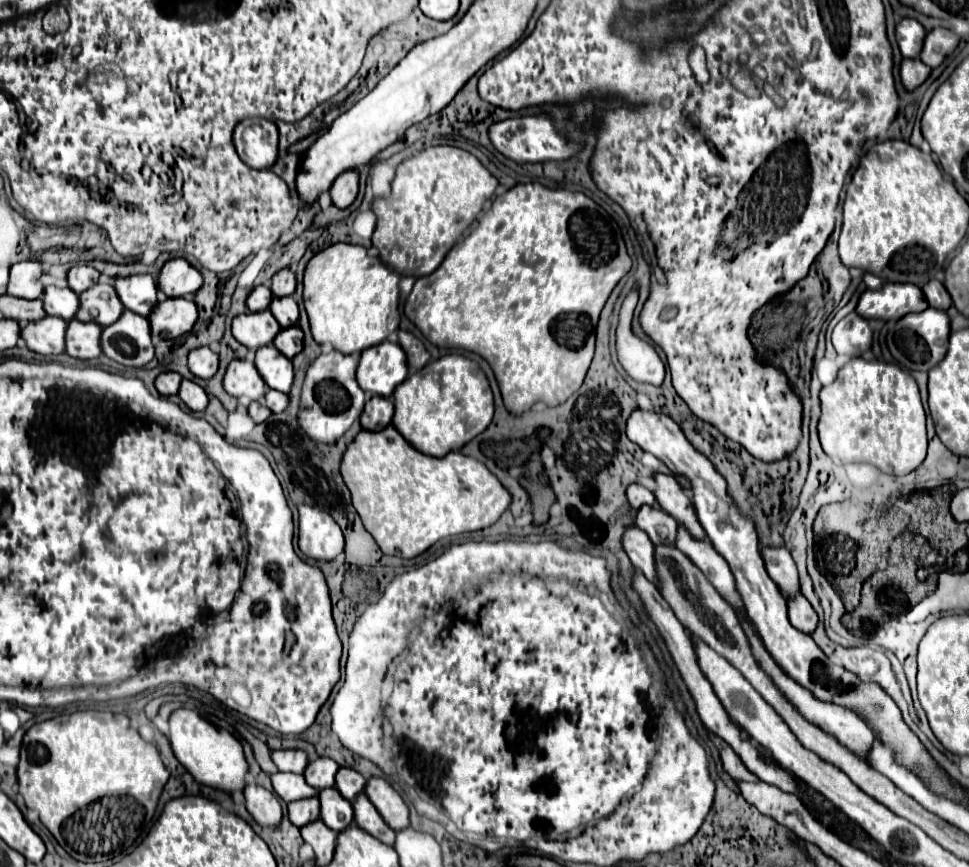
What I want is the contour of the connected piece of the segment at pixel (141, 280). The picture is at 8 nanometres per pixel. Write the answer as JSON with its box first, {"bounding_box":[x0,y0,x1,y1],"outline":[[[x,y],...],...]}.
{"bounding_box":[114,275,158,317],"outline":[[[152,275],[114,277],[114,287],[124,307],[142,317],[148,317],[152,307],[158,303],[158,287]]]}

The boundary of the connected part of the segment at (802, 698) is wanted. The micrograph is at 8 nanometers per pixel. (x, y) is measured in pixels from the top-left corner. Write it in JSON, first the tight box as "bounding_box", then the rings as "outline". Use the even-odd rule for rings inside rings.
{"bounding_box":[740,623,876,763],"outline":[[[740,623],[740,625],[744,627],[744,633],[748,635],[748,641],[750,641],[750,647],[752,647],[752,655],[756,655],[756,663],[760,663],[760,669],[762,669],[764,673],[768,673],[768,677],[770,677],[772,683],[778,687],[778,691],[780,691],[790,703],[794,703],[794,707],[796,707],[810,723],[816,723],[816,727],[820,727],[822,731],[828,731],[828,735],[836,735],[836,739],[840,739],[840,743],[844,743],[852,753],[860,755],[860,759],[866,759],[866,763],[868,763],[868,747],[872,747],[872,743],[874,743],[874,739],[876,739],[876,737],[872,735],[872,731],[868,729],[868,725],[866,725],[862,719],[858,719],[858,717],[856,717],[852,711],[848,711],[848,709],[842,709],[842,707],[832,705],[832,703],[818,701],[808,689],[800,687],[796,681],[792,681],[792,679],[776,665],[776,661],[770,657],[770,653],[766,651],[766,647],[764,647],[760,635],[756,633],[756,629],[754,629],[754,627],[748,627],[748,623]]]}

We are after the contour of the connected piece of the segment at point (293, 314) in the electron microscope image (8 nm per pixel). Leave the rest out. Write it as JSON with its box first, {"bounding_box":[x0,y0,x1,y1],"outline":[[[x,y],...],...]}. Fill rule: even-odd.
{"bounding_box":[268,297,298,327],"outline":[[[284,297],[284,299],[272,299],[272,307],[268,307],[270,313],[276,317],[276,321],[280,323],[280,327],[292,327],[298,323],[298,305],[292,297]]]}

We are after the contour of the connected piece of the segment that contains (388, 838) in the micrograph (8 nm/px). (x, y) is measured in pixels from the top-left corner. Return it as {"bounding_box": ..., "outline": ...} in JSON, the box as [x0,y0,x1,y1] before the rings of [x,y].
{"bounding_box":[352,793,396,845],"outline":[[[364,793],[356,795],[356,799],[352,801],[352,807],[354,807],[354,821],[360,829],[368,831],[370,835],[374,835],[386,845],[394,845],[396,833],[384,823],[382,815],[376,811],[376,807],[370,803],[370,799]]]}

